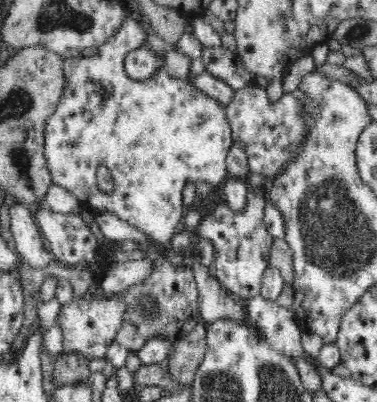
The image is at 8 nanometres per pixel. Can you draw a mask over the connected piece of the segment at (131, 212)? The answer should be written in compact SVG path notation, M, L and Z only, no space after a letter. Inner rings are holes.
M125 18L121 22L121 26L117 28L117 32L113 34L107 40L106 44L103 44L97 52L97 56L91 57L79 57L79 62L75 66L67 66L67 72L71 72L71 82L67 80L65 76L66 85L57 108L51 117L48 118L44 126L44 157L50 174L52 175L51 183L71 193L84 207L84 212L90 215L94 215L98 212L108 210L116 214L123 222L128 222L131 226L137 228L137 230L145 231L145 234L151 234L153 238L159 239L161 243L169 243L176 231L181 227L180 222L183 218L183 189L187 184L209 183L216 194L219 193L221 187L226 182L228 177L228 171L226 170L226 156L231 148L232 140L232 127L228 122L225 106L219 104L219 101L211 98L211 96L203 93L203 91L193 87L189 83L189 78L178 79L173 78L167 71L163 70L158 76L149 77L143 80L133 80L129 78L126 70L123 68L123 60L125 55L132 50L141 49L147 41L148 35L143 29L143 25L135 19ZM99 166L105 166L111 177L113 177L113 183L115 189L111 194L103 193L99 190L97 185L97 168Z

